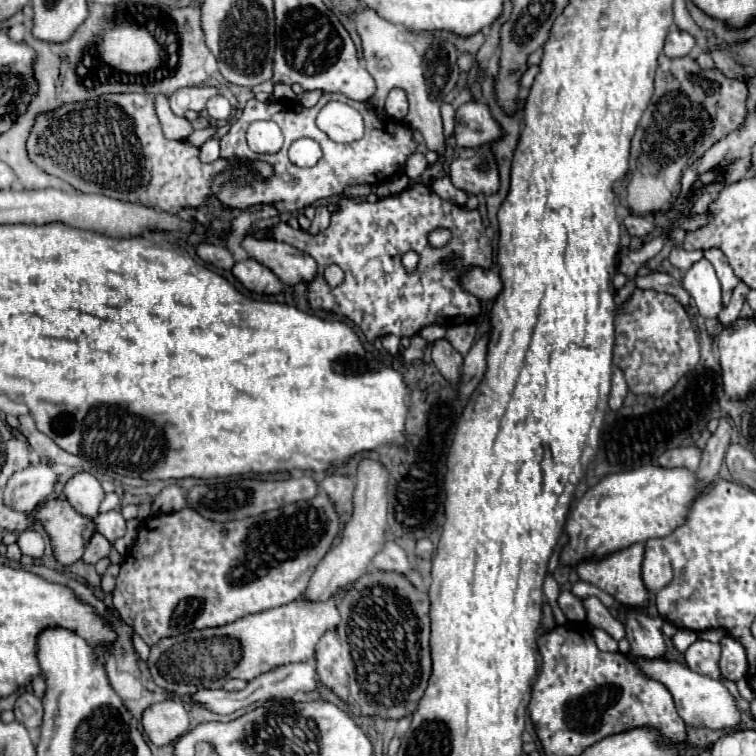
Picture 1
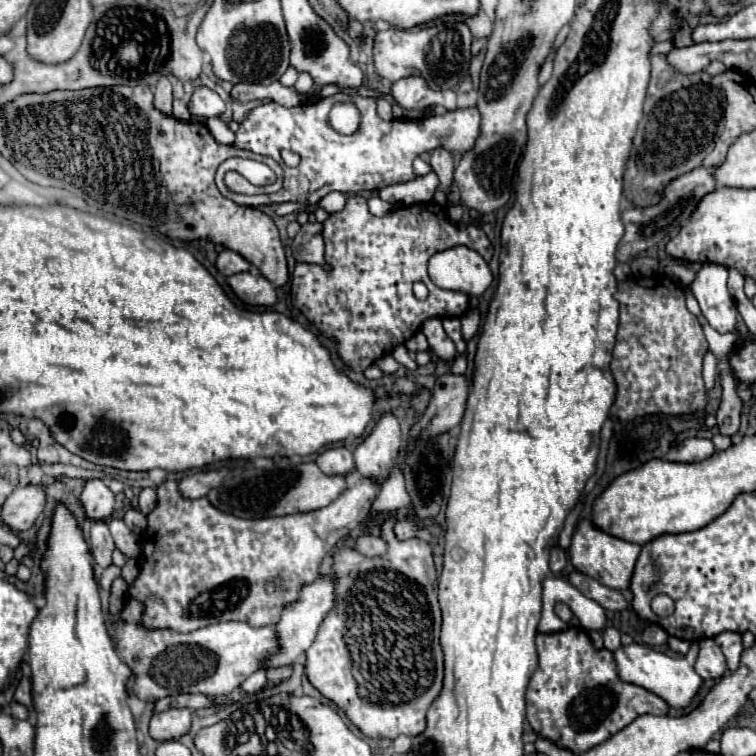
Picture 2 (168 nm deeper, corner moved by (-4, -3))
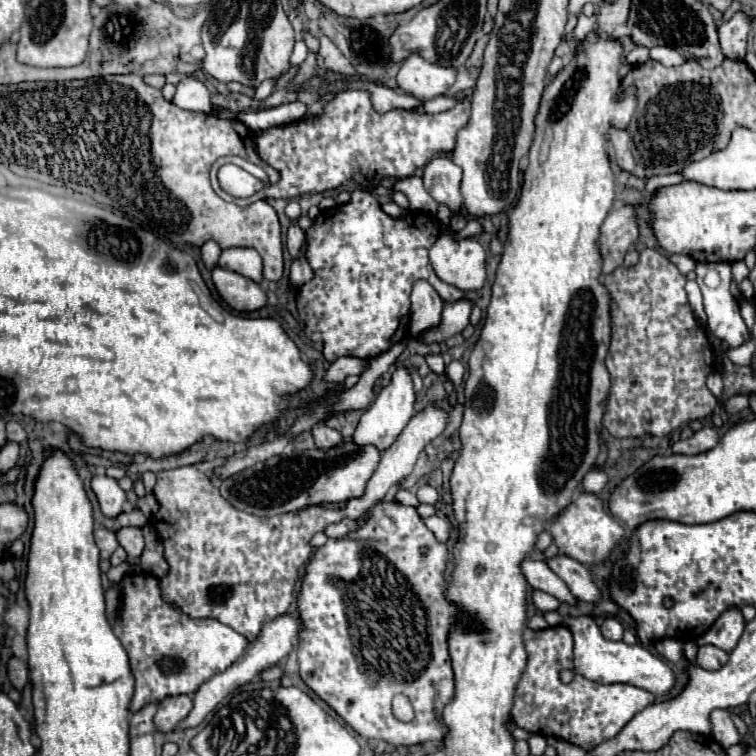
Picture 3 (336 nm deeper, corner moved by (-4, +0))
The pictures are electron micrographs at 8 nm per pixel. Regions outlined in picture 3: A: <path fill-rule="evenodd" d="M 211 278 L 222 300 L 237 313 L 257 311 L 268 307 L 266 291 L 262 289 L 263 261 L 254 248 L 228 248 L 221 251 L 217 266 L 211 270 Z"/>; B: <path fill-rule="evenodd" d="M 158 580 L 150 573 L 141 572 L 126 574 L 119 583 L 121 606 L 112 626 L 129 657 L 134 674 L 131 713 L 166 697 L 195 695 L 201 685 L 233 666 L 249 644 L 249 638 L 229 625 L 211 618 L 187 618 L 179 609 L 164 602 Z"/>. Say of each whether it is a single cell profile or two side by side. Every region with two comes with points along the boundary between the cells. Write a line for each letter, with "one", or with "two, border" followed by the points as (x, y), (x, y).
A: two, border (217, 266), (244, 274), (261, 283)
B: one

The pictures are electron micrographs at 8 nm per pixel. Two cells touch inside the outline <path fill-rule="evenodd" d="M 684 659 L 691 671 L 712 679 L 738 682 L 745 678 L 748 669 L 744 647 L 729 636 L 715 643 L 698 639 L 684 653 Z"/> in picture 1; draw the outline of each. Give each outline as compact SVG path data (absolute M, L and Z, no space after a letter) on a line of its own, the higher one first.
M729 636L722 637L720 645L719 669L721 678L732 682L744 679L748 669L748 660L744 647Z
M698 639L684 653L685 665L699 675L707 675L712 679L722 679L719 669L721 658L720 642L711 643Z

